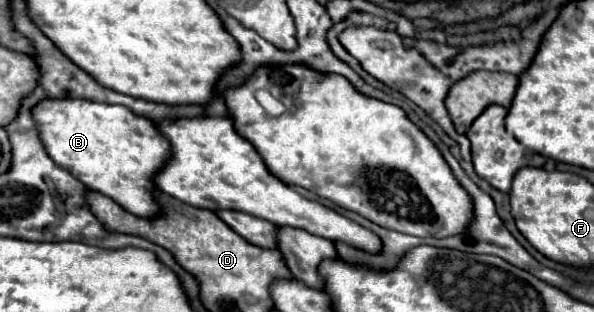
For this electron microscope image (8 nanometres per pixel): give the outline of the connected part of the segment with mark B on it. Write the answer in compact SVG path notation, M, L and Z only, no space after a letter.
M45 98L31 108L31 116L35 120L35 130L45 152L57 166L71 172L87 188L109 196L131 214L151 218L159 212L159 206L153 202L153 196L151 196L151 190L153 190L151 176L167 160L169 144L155 130L149 118L139 116L119 104L103 104L103 102L85 100L85 98Z

